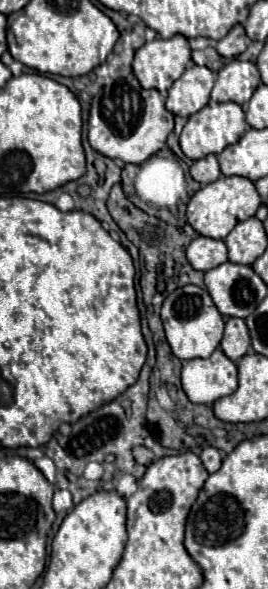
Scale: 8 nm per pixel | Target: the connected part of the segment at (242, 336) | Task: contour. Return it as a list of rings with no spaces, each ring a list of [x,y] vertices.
[[[239,317],[227,319],[227,323],[225,323],[225,335],[221,339],[223,353],[229,359],[237,361],[237,359],[241,359],[247,353],[249,345],[251,345],[251,337],[249,337],[249,329],[247,329],[245,321],[239,319]]]

